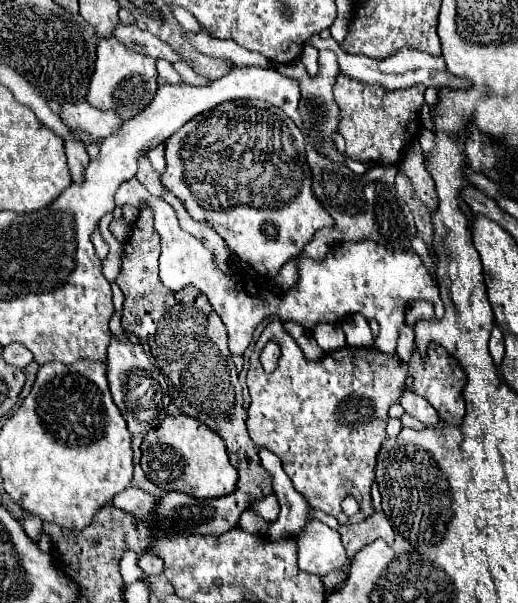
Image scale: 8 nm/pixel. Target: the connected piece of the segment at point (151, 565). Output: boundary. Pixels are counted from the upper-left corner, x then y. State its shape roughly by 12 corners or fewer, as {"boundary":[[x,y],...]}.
{"boundary":[[152,553],[140,555],[138,567],[146,575],[162,573],[162,561]]}

